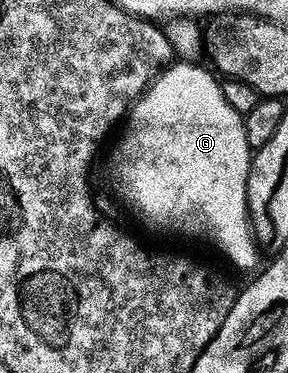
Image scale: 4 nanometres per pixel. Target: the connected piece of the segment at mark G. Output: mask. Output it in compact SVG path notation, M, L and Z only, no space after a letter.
M180 59L175 63L169 64L157 73L152 84L132 102L126 114L126 120L122 125L124 134L117 139L116 146L113 147L112 154L108 157L109 163L112 164L112 185L116 188L117 195L120 196L146 224L153 225L156 229L165 229L168 233L181 233L184 237L197 237L200 241L209 241L210 244L216 245L217 251L220 252L234 268L253 268L252 270L255 270L257 266L261 264L260 256L262 256L262 250L260 246L256 244L256 236L252 233L252 220L248 218L248 166L250 164L250 150L246 143L244 119L241 114L234 111L234 107L230 107L230 103L226 103L226 99L220 90L220 81L217 80L211 72L208 74L202 66L196 64L200 63L193 63L188 59Z

